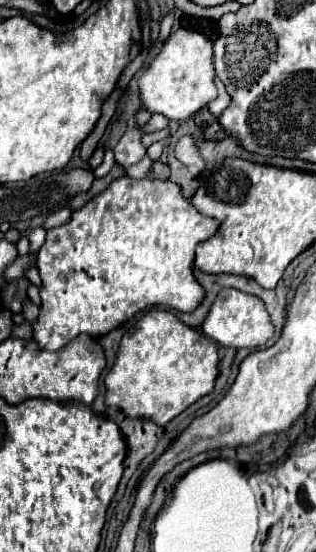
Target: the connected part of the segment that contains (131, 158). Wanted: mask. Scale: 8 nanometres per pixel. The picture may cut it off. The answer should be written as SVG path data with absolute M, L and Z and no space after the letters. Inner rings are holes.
M129 120L127 132L119 140L119 144L113 148L113 154L115 154L117 164L123 166L123 168L127 168L131 164L137 164L137 162L141 162L145 158L147 150L141 144L141 132L137 130L137 122L135 120Z

